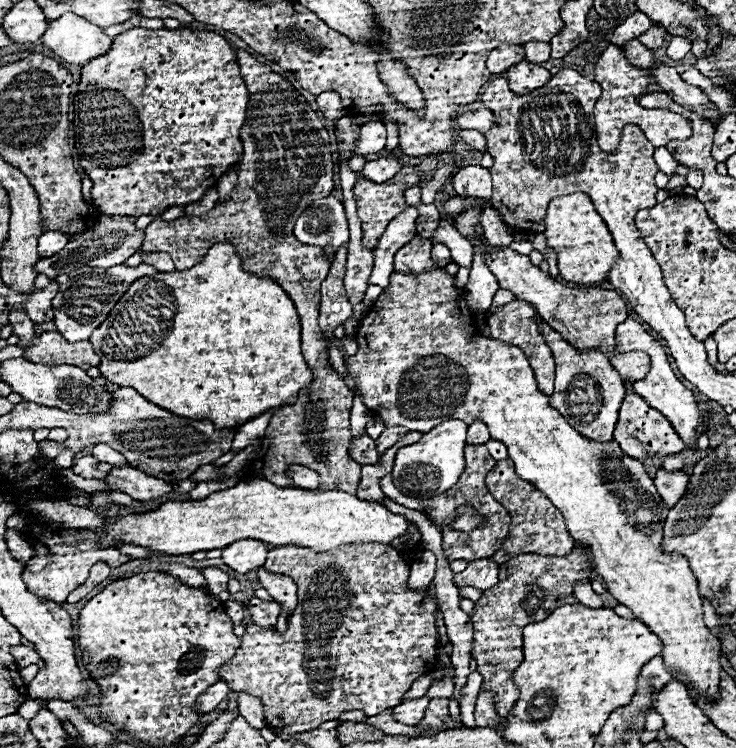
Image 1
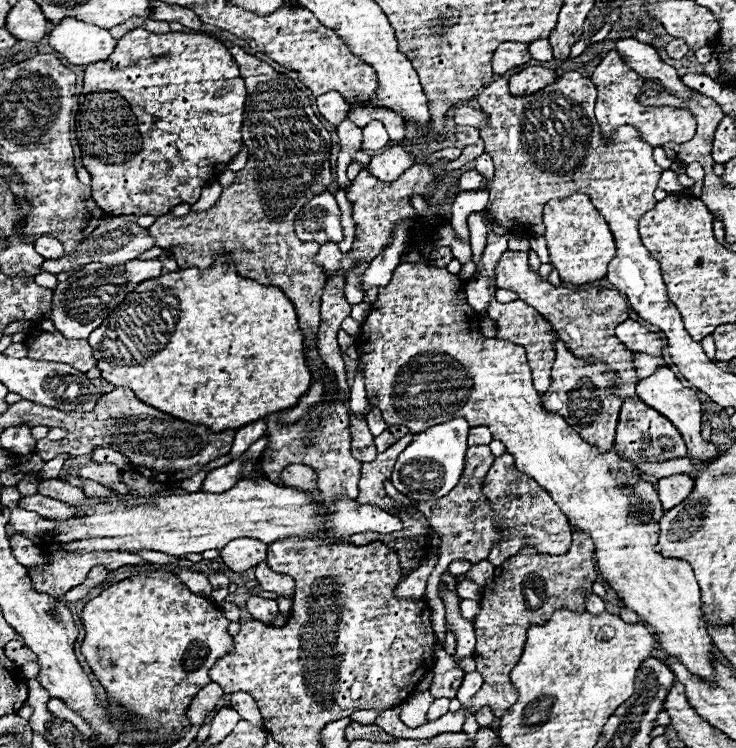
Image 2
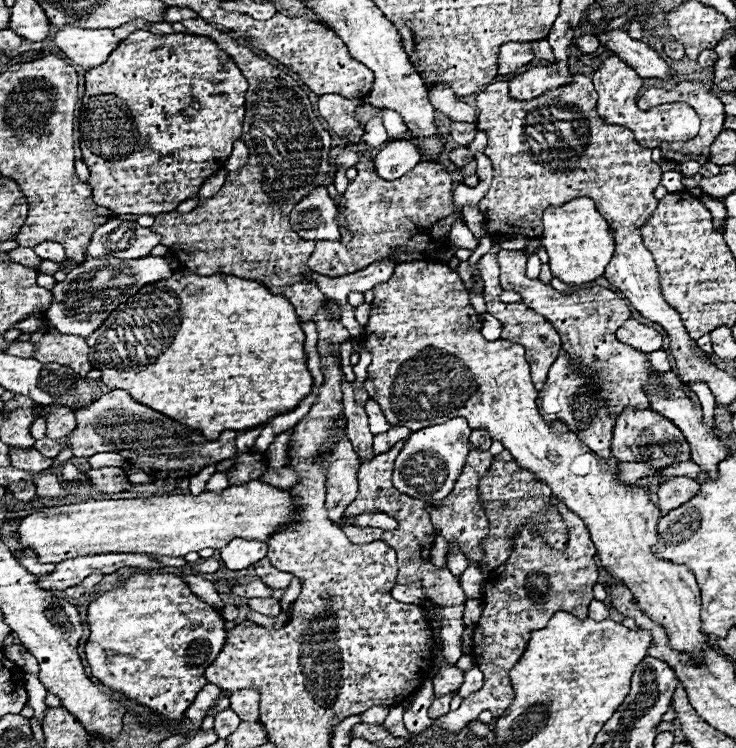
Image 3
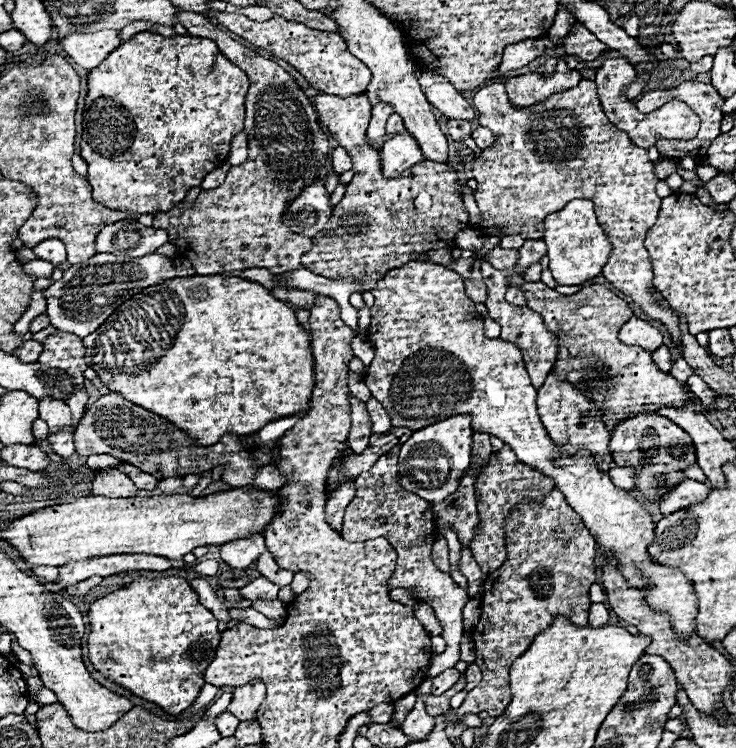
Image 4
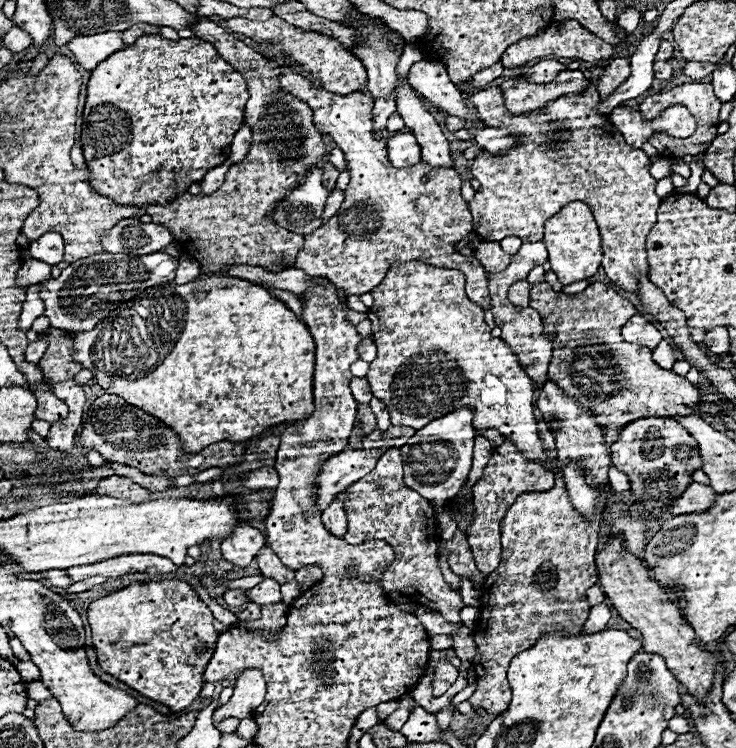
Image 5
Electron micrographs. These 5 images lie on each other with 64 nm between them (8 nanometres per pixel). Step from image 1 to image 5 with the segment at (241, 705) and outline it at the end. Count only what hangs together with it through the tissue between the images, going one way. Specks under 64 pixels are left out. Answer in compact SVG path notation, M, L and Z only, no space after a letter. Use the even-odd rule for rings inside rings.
M246 668L236 678L236 686L230 702L226 702L214 712L212 716L214 726L218 728L220 722L226 718L250 718L252 712L264 702L264 696L266 696L266 682L262 674L256 672L254 668Z

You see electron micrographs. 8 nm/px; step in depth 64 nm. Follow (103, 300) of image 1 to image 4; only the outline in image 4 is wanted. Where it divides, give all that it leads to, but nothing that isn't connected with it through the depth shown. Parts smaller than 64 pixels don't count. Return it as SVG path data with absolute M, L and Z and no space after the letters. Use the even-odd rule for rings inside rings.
M96 254L82 264L74 264L64 270L64 278L52 282L42 294L48 302L48 318L50 324L62 332L72 332L76 336L92 334L120 304L136 296L142 288L152 284L160 284L176 276L176 268L172 258L162 254L128 258L128 256L112 256L112 254Z

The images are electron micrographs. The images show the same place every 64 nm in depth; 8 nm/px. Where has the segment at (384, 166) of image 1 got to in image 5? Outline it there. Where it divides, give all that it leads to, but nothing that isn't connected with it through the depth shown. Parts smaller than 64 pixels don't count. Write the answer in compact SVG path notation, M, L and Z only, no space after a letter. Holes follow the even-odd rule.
M398 132L388 140L388 160L394 168L408 168L420 162L420 146L412 132Z

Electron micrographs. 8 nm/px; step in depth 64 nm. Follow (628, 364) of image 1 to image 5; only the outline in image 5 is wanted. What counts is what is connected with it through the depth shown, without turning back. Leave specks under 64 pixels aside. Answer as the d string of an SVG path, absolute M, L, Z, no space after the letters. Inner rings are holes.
M662 340L654 350L652 350L652 360L656 362L656 364L660 364L662 368L672 368L672 364L678 360L678 356L676 356L676 352L674 352L674 348L666 342L666 340Z

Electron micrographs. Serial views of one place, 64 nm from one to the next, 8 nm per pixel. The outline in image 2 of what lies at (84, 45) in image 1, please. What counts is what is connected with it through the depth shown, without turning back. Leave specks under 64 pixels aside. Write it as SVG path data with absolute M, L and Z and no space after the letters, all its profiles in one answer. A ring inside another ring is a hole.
M72 18L56 24L48 36L48 42L54 50L58 50L66 60L76 66L102 62L112 54L116 46L116 40L108 30Z

